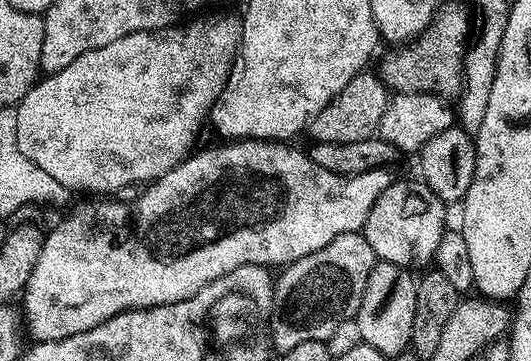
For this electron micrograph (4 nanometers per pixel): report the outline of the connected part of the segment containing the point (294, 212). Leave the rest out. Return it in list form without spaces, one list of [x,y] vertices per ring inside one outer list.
[[[239,139],[226,141],[223,144],[223,147],[210,147],[207,151],[198,149],[187,155],[171,171],[164,173],[164,177],[153,180],[144,197],[139,197],[131,203],[121,203],[114,197],[98,197],[90,201],[94,203],[76,204],[75,202],[65,212],[67,215],[51,231],[45,232],[40,249],[40,261],[36,261],[36,269],[32,269],[32,277],[28,277],[26,290],[20,296],[24,327],[25,330],[26,327],[30,330],[31,340],[40,343],[61,341],[66,337],[96,329],[101,323],[125,311],[139,311],[145,307],[159,307],[172,305],[176,301],[184,301],[200,289],[204,289],[204,285],[241,267],[281,269],[288,263],[295,263],[300,257],[308,257],[308,253],[316,253],[316,249],[324,249],[324,245],[328,245],[328,241],[332,241],[340,233],[361,232],[364,221],[368,221],[368,213],[372,213],[372,205],[376,205],[376,197],[380,197],[384,189],[392,182],[391,172],[386,169],[347,176],[328,173],[328,169],[320,169],[320,165],[316,165],[316,161],[312,161],[305,150],[297,151],[296,148],[290,147],[294,145],[286,141]]]

